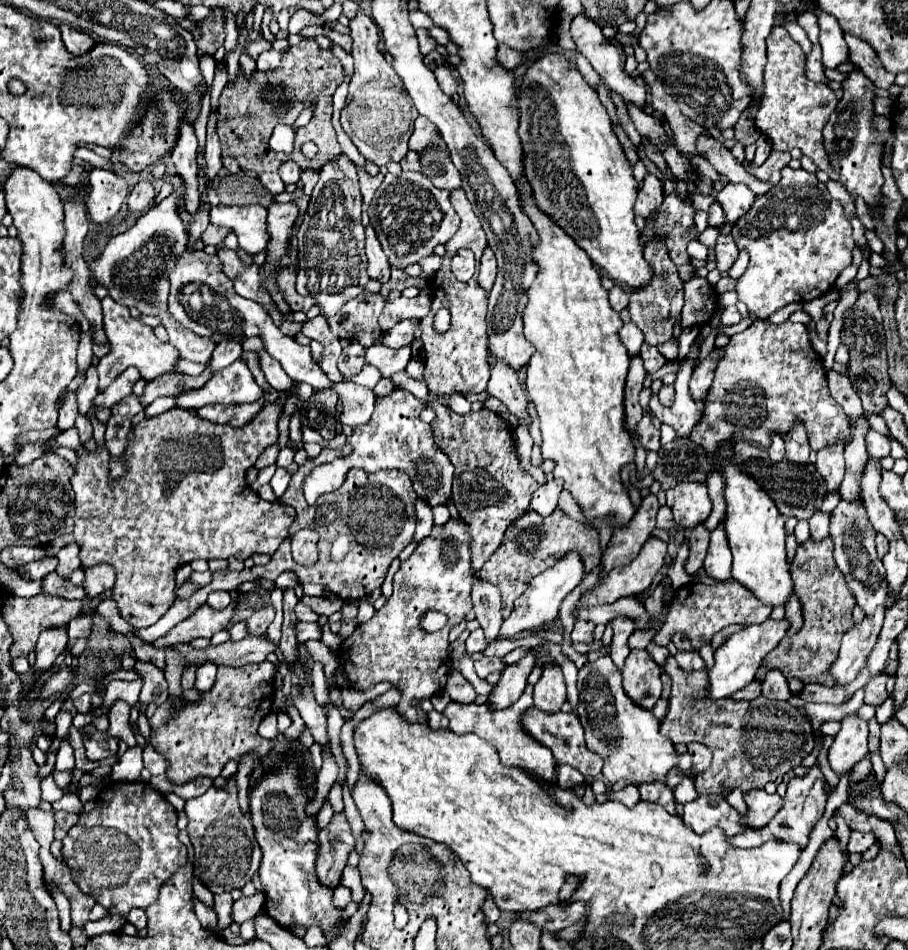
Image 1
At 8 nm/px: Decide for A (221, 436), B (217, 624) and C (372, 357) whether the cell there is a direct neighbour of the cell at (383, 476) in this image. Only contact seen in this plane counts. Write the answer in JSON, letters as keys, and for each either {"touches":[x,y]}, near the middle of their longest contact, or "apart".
{"A":{"touches":[289,526]},"B":{"touches":[181,621]},"C":"apart"}

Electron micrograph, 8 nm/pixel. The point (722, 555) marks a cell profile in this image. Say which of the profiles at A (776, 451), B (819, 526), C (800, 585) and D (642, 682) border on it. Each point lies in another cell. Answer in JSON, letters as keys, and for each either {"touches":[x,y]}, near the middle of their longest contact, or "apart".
{"A":"apart","B":"apart","C":"apart","D":"apart"}

